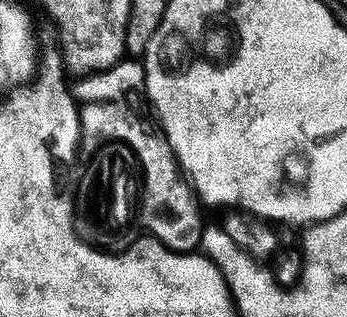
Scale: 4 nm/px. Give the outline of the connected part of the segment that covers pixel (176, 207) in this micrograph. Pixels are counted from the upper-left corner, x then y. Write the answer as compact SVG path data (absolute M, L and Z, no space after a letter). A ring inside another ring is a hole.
M125 58L104 72L93 72L91 76L77 79L75 83L71 85L70 96L83 105L78 116L83 131L85 128L92 136L120 140L116 142L123 142L138 154L142 180L144 176L144 192L142 188L138 207L144 213L147 231L175 252L196 252L206 227L205 221L200 221L201 205L172 152L170 142L150 115L143 63L136 58Z

